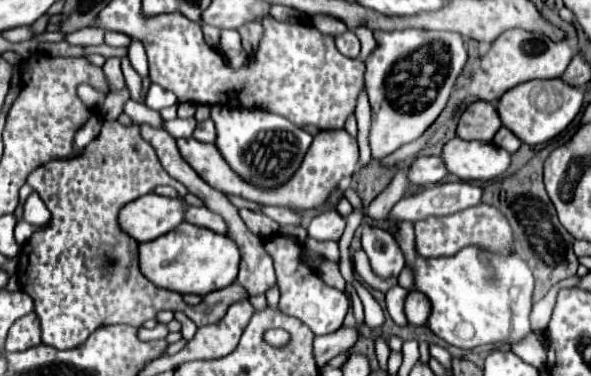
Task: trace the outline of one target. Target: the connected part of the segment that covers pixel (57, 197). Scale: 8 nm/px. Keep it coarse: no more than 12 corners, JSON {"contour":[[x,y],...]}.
{"contour":[[136,123],[34,169],[52,213],[18,255],[42,343],[158,311],[216,323],[246,289],[198,305],[148,281],[120,209],[169,185]]}

